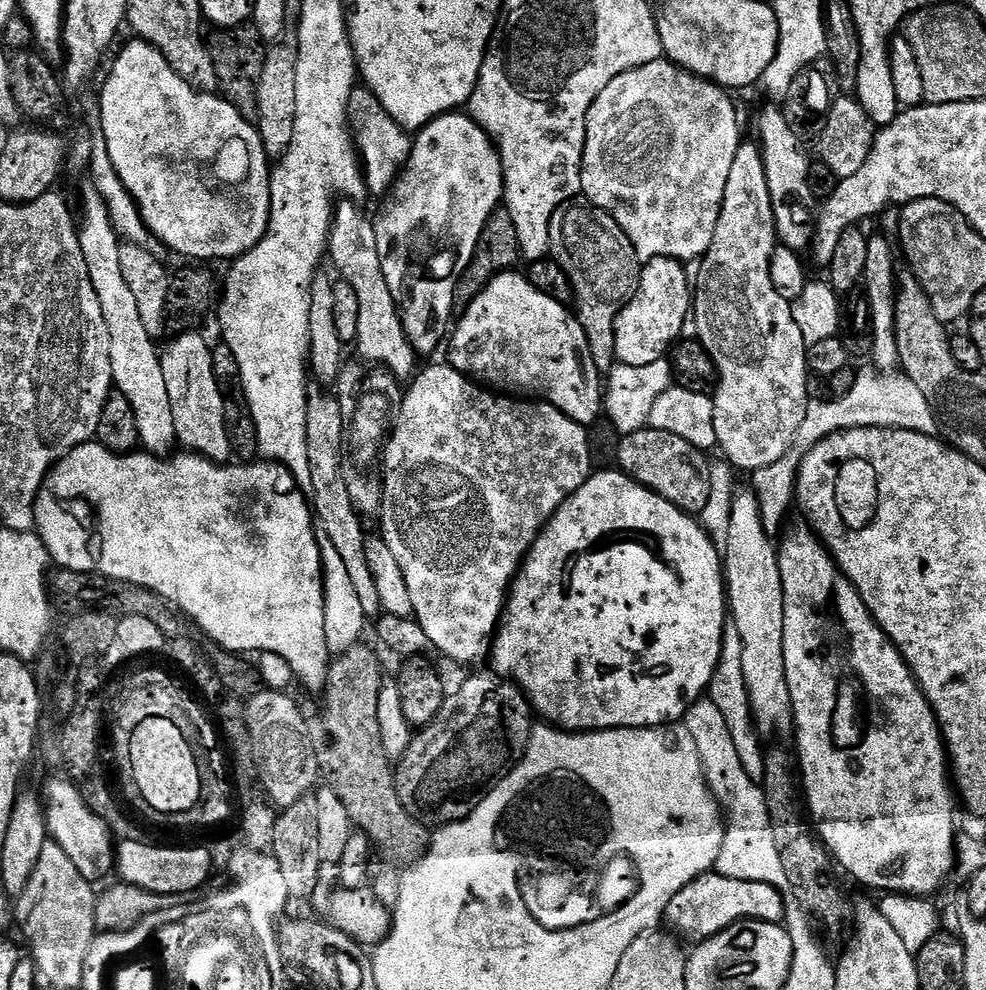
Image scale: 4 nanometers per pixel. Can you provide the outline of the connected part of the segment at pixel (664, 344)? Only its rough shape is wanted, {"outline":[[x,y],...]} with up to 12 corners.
{"outline":[[654,258],[615,320],[617,361],[665,357],[692,310],[681,261]]}

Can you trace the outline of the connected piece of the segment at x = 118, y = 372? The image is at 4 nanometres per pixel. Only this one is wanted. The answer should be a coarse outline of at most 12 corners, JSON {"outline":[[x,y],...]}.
{"outline":[[102,194],[78,231],[110,330],[115,391],[134,406],[143,451],[177,447],[161,353],[122,278],[122,240]]}

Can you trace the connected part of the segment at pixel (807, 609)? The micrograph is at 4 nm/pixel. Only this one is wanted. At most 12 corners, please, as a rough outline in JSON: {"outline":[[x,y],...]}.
{"outline":[[779,541],[798,776],[845,873],[957,863],[932,703],[824,541]]}

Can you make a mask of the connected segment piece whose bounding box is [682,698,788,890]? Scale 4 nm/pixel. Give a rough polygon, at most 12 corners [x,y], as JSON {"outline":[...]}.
{"outline":[[722,710],[682,721],[726,813],[715,871],[788,888],[763,787],[746,774]]}

